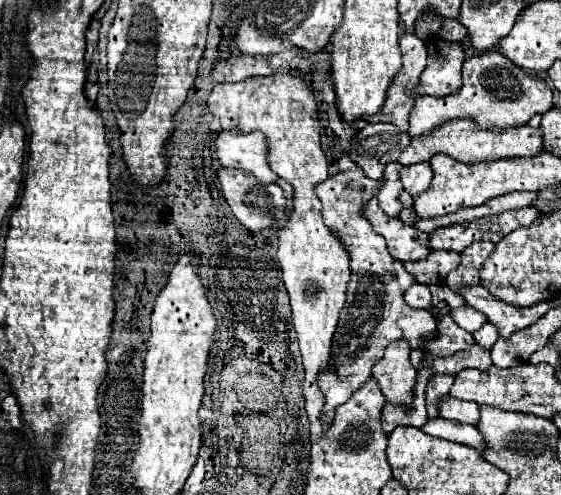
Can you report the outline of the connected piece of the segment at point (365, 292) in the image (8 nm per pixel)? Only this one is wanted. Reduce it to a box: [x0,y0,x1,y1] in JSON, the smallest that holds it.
[316,163,436,427]

